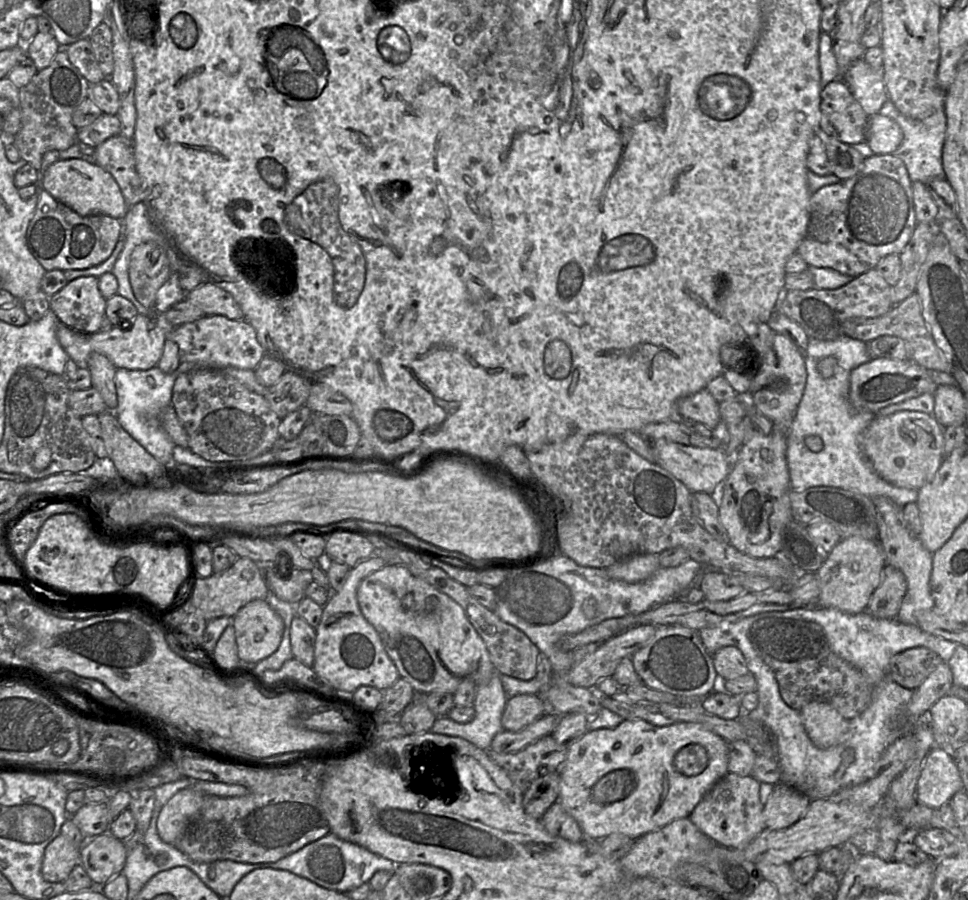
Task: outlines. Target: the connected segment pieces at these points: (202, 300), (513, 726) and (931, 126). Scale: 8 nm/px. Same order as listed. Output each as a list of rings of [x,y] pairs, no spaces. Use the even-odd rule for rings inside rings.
[[[205,282],[187,292],[185,297],[203,310],[205,315],[221,315],[231,320],[243,320],[243,312],[233,296],[219,286]]]
[[[538,694],[509,697],[501,718],[503,730],[522,730],[544,714],[546,714],[546,702]]]
[[[888,99],[882,106],[880,113],[893,119],[902,129],[902,143],[892,155],[897,156],[904,162],[911,181],[920,181],[928,184],[935,179],[946,179],[942,157],[947,130],[945,109],[939,108],[929,117],[917,120],[901,113],[894,103]]]

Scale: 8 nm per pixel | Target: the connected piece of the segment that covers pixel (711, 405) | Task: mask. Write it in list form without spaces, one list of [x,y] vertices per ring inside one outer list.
[[[706,389],[681,398],[676,403],[678,418],[714,429],[721,421],[719,403]]]

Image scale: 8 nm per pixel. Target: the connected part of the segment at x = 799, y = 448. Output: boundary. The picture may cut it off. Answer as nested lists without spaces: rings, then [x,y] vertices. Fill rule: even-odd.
[[[841,335],[834,340],[809,338],[804,353],[807,381],[803,396],[787,435],[787,466],[791,491],[811,487],[835,487],[855,491],[870,498],[886,496],[904,507],[917,502],[919,490],[895,486],[881,478],[859,444],[862,431],[877,416],[909,410],[934,416],[934,395],[924,393],[882,408],[877,413],[857,409],[850,401],[850,373],[871,360],[867,344]]]

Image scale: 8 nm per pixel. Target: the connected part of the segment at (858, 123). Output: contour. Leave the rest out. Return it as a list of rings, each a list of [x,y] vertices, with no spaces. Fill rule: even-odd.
[[[838,78],[821,91],[819,132],[853,145],[866,142],[870,116],[855,99],[848,85]]]

